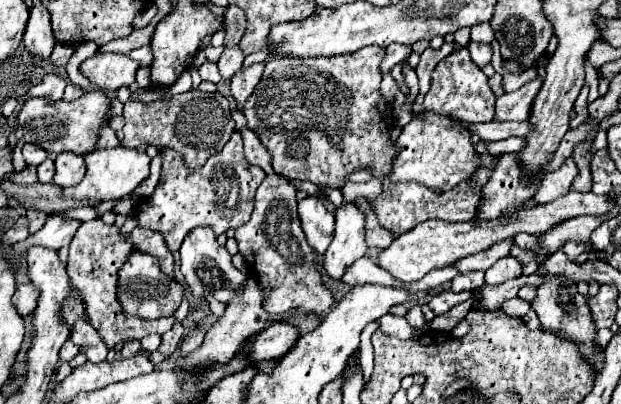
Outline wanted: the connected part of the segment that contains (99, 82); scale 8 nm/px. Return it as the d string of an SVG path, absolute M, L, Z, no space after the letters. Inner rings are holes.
M96 53L80 65L88 81L106 93L118 91L122 85L132 85L140 63L122 53Z

